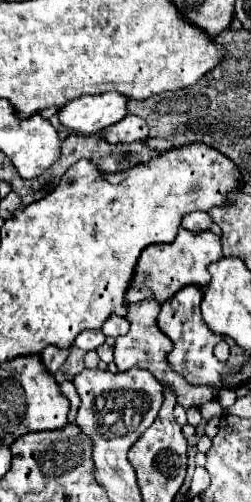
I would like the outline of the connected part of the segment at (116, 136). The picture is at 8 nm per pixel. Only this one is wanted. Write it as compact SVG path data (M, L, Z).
M127 114L117 124L105 128L105 132L101 132L101 138L105 138L109 144L129 144L135 140L147 140L147 124L139 116Z

